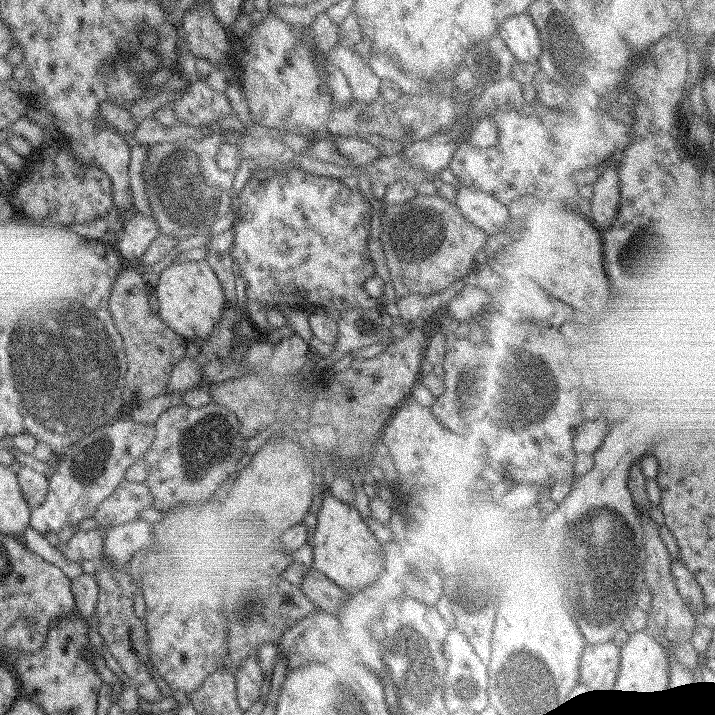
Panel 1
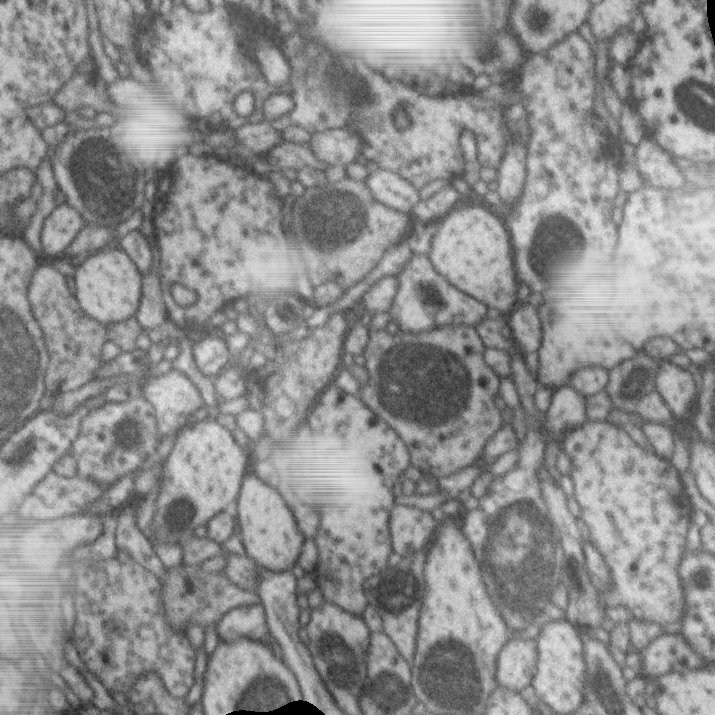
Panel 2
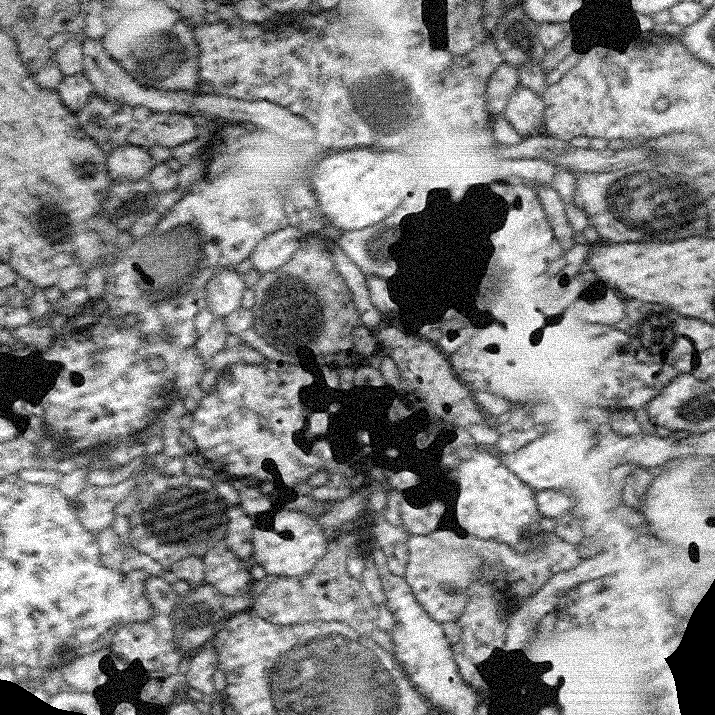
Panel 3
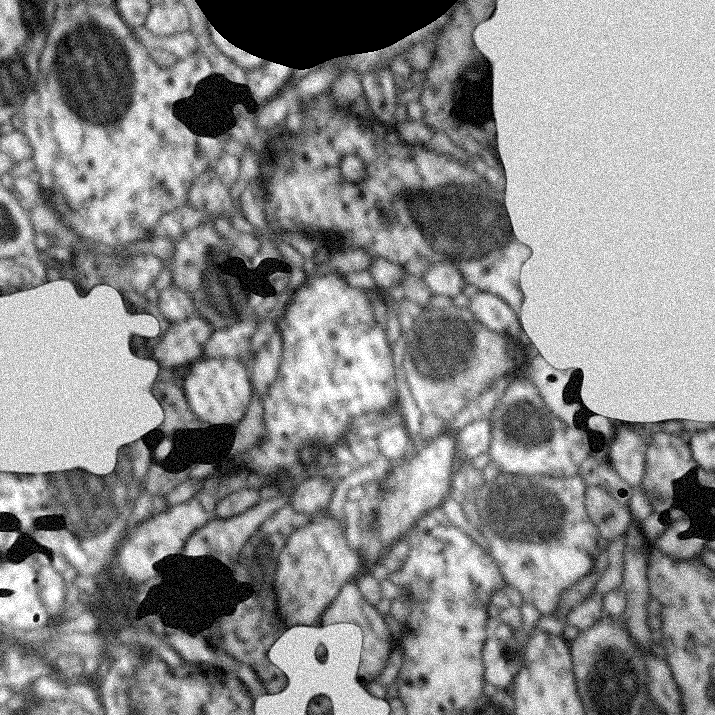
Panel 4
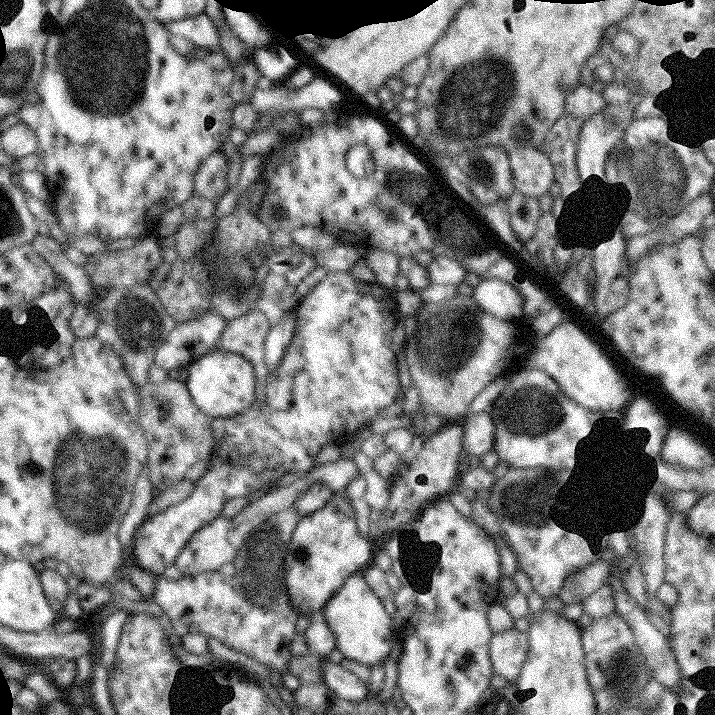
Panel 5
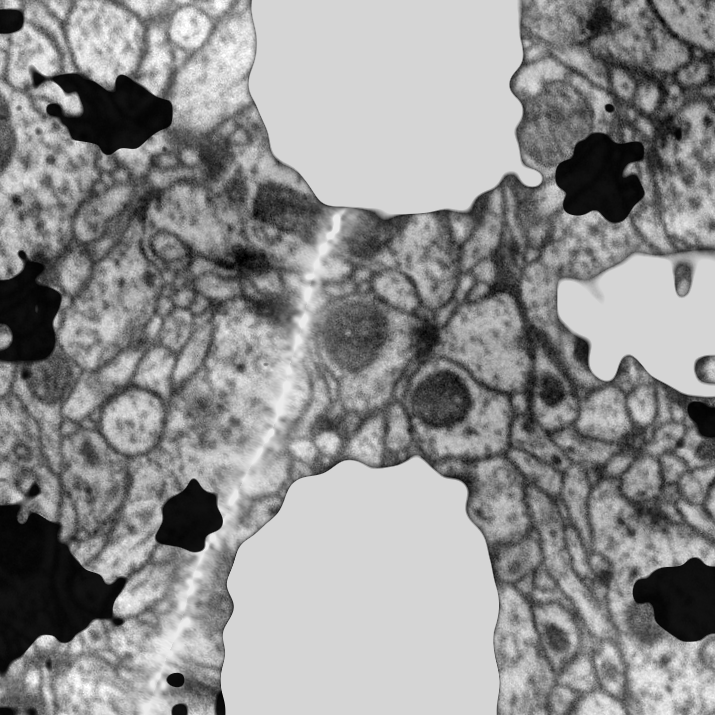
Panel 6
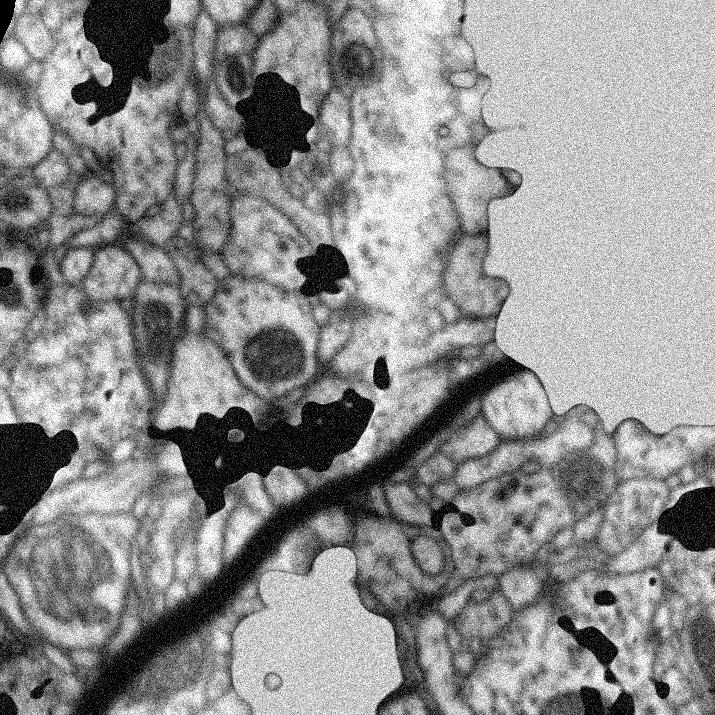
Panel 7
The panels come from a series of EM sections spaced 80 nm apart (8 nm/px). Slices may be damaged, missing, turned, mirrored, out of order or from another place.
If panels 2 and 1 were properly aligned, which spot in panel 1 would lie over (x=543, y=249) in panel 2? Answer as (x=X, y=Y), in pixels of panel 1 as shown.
(x=629, y=253)

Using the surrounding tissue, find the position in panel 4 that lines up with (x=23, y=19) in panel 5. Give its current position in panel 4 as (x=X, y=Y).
(x=7, y=32)

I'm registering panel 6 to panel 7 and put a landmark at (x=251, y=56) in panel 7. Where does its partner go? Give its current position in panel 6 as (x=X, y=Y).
(x=547, y=662)

